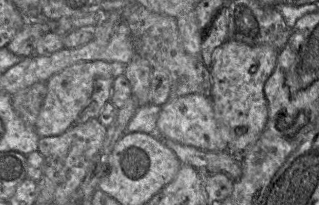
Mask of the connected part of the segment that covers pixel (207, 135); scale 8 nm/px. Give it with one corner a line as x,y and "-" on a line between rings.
199,94
181,96
161,106
156,133
162,138
202,151
227,151
227,145
218,129
212,102
210,98

